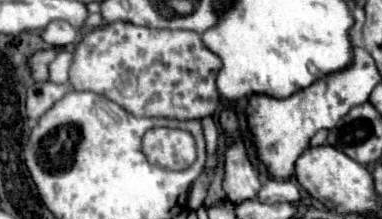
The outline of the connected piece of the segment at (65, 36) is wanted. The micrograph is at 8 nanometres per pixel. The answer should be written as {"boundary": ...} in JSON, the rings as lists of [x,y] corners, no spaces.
{"boundary":[[[56,20],[48,24],[48,28],[44,28],[42,32],[42,40],[52,46],[70,46],[76,42],[76,36],[78,36],[78,30],[64,20]]]}

